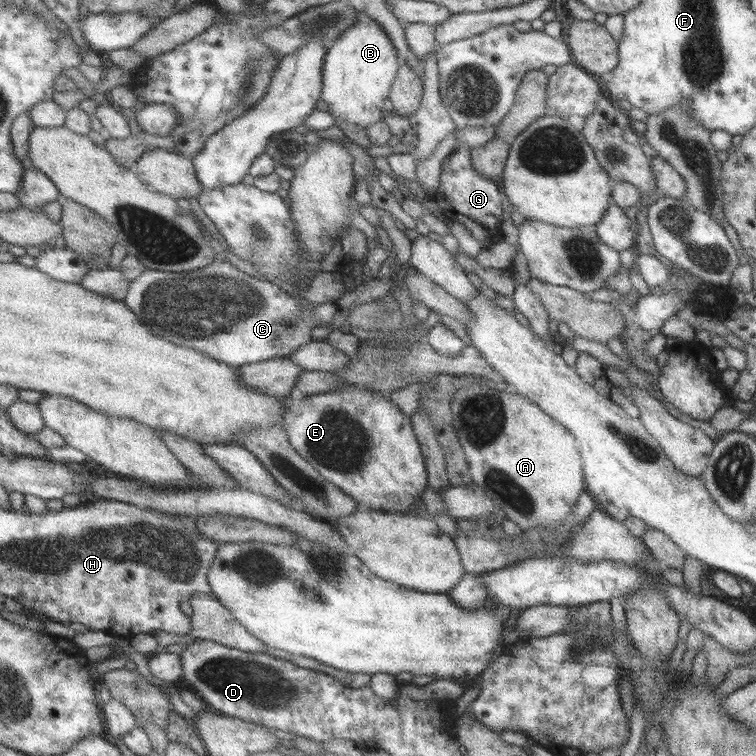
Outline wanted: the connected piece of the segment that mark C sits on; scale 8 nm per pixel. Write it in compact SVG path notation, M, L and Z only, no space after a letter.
M216 261L207 268L196 271L166 272L147 269L130 286L130 295L126 302L158 336L164 336L166 340L172 340L174 344L186 348L196 348L220 363L240 367L279 357L291 357L303 344L316 340L312 336L312 328L320 327L318 320L332 322L336 313L341 310L336 302L317 305L315 318L302 319L300 305L304 304L304 300L290 296L268 278L250 276L230 262Z

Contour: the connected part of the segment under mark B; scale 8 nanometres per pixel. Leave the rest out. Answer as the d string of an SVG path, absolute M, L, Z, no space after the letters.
M361 12L358 25L347 31L342 38L328 51L324 69L323 100L330 106L329 112L341 128L345 124L356 124L364 129L378 124L384 119L384 112L389 108L389 101L394 83L403 67L404 61L396 48L392 37L386 33L380 22L374 20L369 14Z

